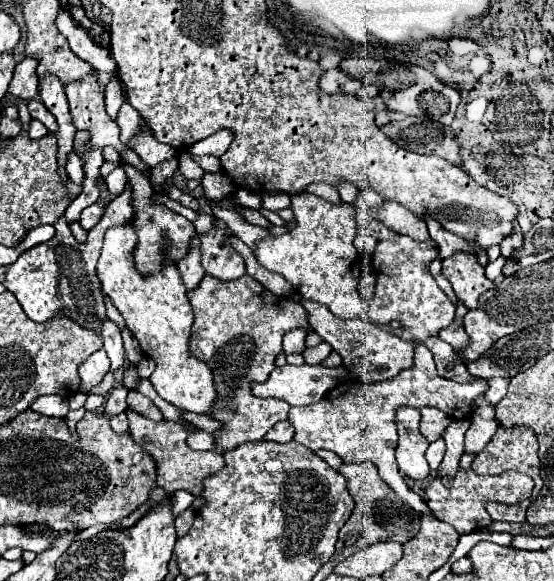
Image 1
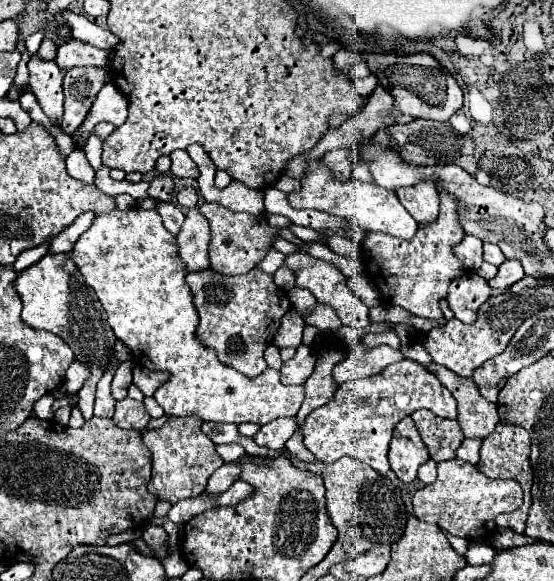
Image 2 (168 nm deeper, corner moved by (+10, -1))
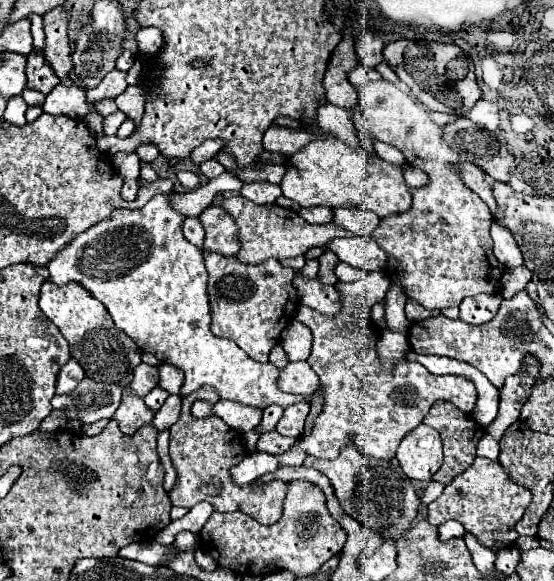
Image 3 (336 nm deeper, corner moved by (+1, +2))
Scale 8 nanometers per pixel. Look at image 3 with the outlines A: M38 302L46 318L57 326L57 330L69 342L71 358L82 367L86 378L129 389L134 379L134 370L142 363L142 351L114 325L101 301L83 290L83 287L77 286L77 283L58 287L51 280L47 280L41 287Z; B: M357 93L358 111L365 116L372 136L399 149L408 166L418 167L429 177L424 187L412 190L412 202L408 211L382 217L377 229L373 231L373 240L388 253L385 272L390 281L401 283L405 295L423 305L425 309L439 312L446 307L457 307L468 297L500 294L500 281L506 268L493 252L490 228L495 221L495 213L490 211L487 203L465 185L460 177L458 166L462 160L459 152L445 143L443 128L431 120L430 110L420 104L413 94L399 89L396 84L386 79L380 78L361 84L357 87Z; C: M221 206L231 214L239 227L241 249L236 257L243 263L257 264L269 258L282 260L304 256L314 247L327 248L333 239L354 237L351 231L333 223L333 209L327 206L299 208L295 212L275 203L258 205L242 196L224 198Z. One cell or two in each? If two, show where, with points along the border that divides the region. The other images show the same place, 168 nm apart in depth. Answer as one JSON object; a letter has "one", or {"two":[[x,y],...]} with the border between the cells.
{"A":"one","B":"one","C":{"two":[[297,212],[311,223],[332,222]]}}

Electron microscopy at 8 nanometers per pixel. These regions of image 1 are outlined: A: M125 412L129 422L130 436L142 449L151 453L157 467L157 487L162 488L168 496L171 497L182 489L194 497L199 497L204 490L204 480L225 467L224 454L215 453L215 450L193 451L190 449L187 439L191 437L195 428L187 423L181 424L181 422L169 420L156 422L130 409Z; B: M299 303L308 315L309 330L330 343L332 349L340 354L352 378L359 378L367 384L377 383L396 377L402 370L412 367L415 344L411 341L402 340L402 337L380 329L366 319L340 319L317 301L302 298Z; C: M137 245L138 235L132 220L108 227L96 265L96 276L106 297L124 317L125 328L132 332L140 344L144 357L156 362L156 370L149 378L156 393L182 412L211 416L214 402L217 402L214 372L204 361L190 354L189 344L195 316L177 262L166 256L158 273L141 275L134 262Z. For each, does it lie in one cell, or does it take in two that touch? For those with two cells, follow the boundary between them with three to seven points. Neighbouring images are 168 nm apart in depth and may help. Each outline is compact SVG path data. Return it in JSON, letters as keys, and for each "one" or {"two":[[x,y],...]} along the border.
{"A":"one","B":"one","C":"one"}

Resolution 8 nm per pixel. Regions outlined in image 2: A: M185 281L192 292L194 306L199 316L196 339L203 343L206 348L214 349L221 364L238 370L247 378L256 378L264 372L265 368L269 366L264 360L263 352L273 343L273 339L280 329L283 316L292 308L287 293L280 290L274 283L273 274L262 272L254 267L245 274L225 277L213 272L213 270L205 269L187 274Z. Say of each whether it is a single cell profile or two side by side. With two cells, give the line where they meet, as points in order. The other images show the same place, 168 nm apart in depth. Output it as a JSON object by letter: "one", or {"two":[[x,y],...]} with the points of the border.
{"A":"one"}

